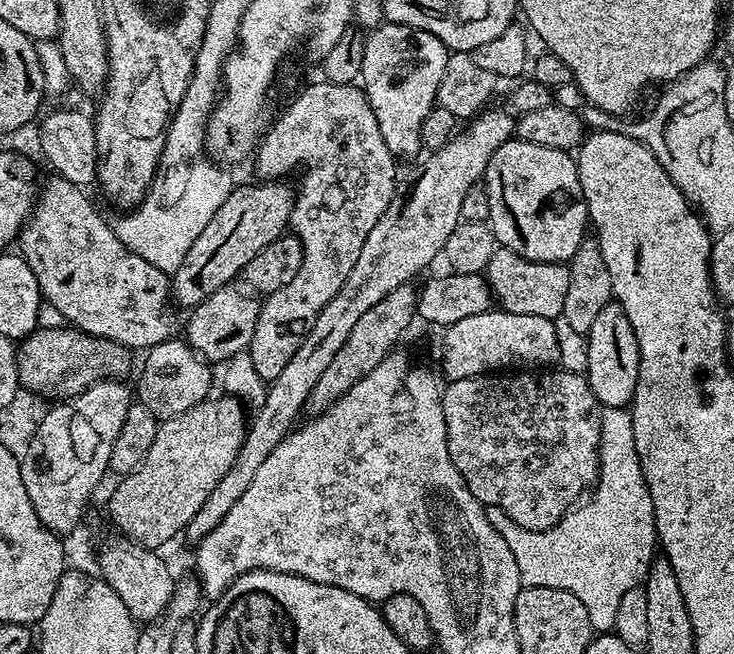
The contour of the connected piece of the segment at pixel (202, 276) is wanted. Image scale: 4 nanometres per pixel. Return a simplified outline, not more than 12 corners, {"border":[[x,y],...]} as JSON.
{"border":[[283,179],[233,187],[171,273],[184,310],[292,223]]}

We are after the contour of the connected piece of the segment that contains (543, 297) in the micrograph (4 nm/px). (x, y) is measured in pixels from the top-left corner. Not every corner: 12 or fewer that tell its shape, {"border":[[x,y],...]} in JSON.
{"border":[[497,246],[486,279],[505,312],[556,320],[570,274]]}

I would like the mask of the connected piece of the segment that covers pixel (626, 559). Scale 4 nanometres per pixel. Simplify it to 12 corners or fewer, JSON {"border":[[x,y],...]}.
{"border":[[628,408],[598,478],[541,532],[487,506],[525,588],[566,590],[596,634],[658,555]]}

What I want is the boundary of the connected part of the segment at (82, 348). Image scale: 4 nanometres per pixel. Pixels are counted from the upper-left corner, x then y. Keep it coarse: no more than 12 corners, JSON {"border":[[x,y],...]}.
{"border":[[37,327],[16,350],[20,383],[77,396],[127,377],[133,349],[78,328]]}

